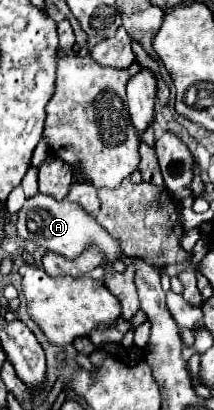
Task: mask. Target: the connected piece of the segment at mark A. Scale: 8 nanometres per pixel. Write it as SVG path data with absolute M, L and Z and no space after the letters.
M35 194L33 198L25 200L23 208L19 210L17 234L23 240L31 240L37 246L47 248L49 252L65 256L67 260L75 260L87 248L95 246L103 254L101 268L105 270L105 274L113 272L111 264L117 262L119 256L123 254L123 248L119 246L119 240L111 238L111 234L107 234L107 230L103 230L103 226L99 226L95 216L91 216L83 210L83 206L79 206L77 202L69 202L69 200L55 200L55 198L49 198L45 194Z

